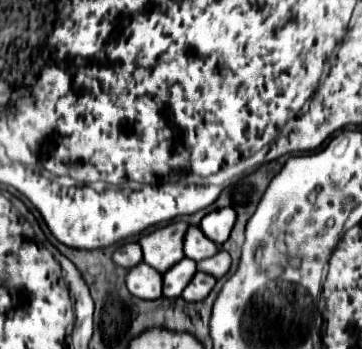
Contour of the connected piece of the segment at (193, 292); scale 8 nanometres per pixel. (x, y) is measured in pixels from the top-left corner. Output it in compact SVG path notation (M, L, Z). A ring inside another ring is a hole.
M195 273L193 275L193 279L191 279L191 283L183 289L183 293L181 293L181 297L185 299L185 301L203 301L207 295L209 295L209 291L213 289L213 285L215 285L215 277L211 277L211 275L207 275L207 273Z

